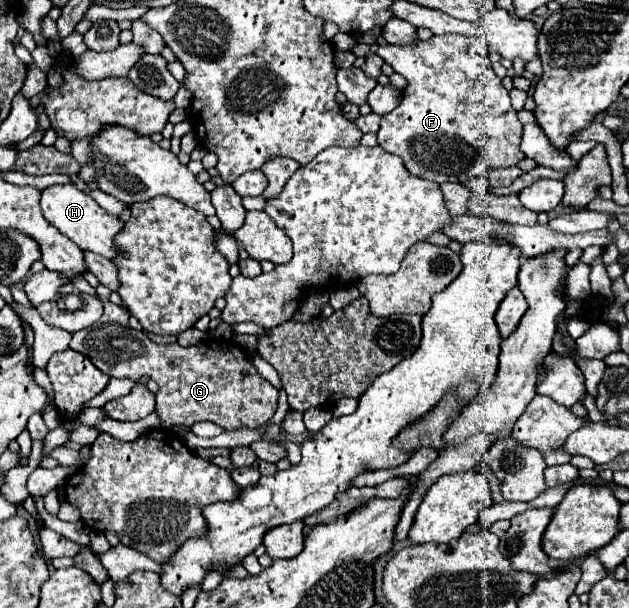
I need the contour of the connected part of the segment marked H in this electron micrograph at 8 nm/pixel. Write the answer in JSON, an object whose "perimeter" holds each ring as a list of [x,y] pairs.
{"perimeter":[[[53,184],[41,190],[41,208],[47,222],[71,238],[81,250],[91,250],[105,258],[115,258],[119,254],[113,238],[123,228],[123,222],[117,216],[107,214],[87,192],[79,190],[75,184]]]}

